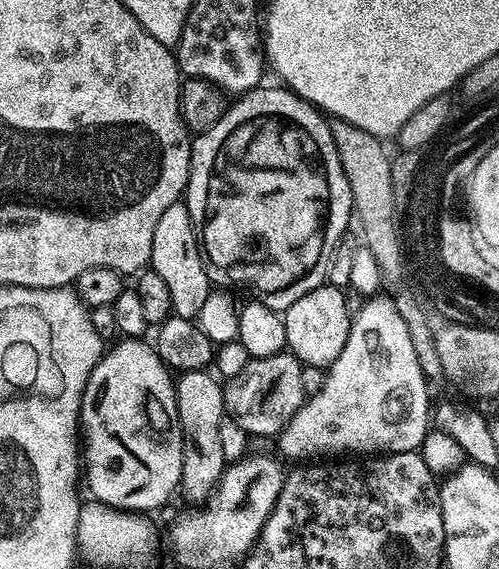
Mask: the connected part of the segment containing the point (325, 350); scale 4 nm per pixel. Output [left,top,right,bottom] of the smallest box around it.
[284,283,352,367]

